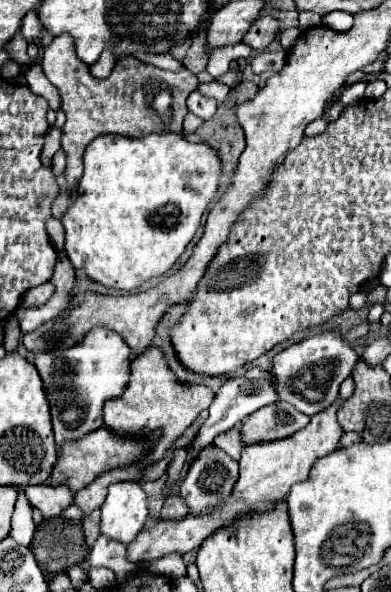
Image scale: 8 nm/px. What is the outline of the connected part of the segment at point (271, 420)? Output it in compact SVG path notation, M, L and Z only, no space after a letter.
M278 401L272 405L266 405L264 409L258 409L252 413L252 417L246 417L240 425L240 439L244 445L260 443L260 441L276 441L290 437L292 433L304 429L308 425L310 417L300 413L294 405L288 405L286 401Z

